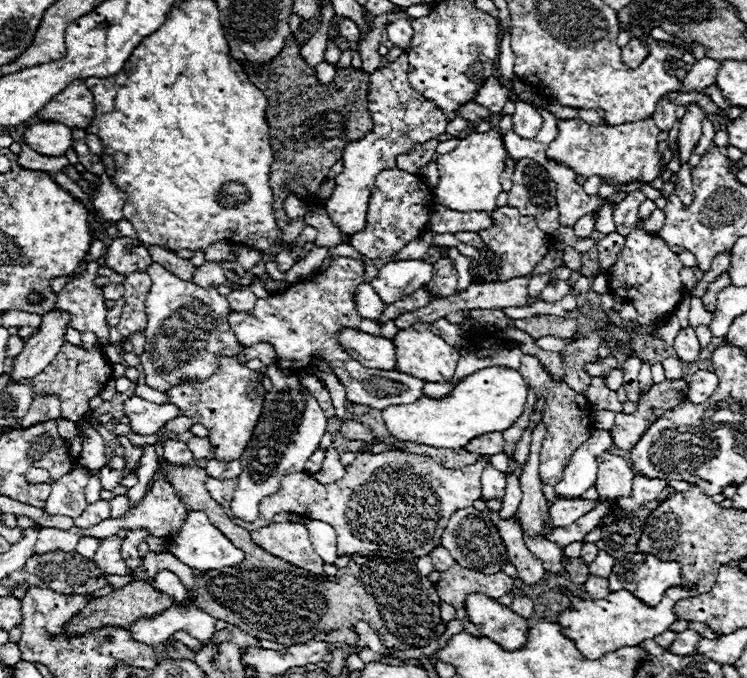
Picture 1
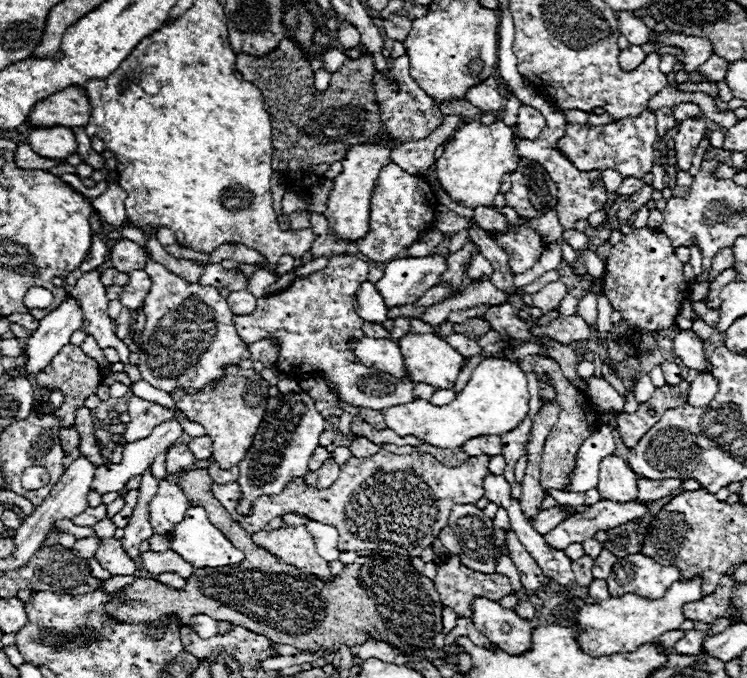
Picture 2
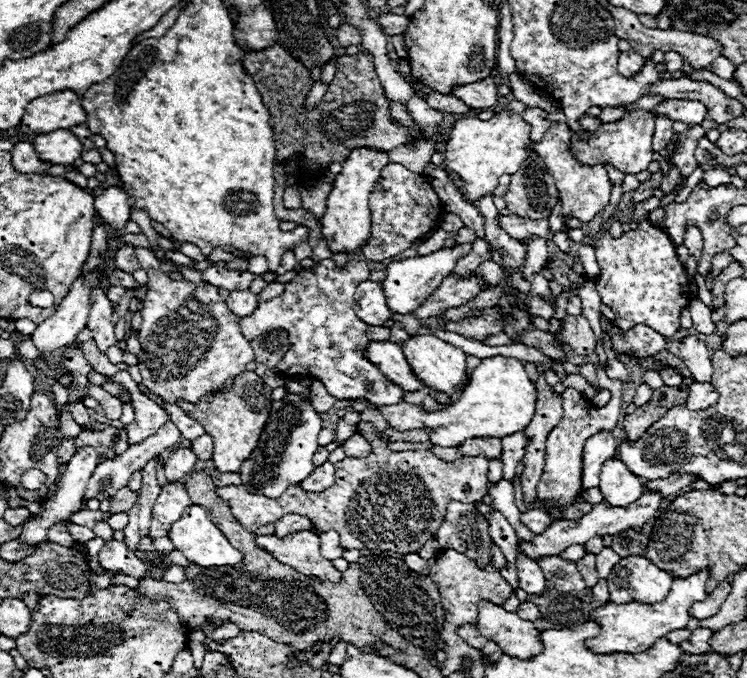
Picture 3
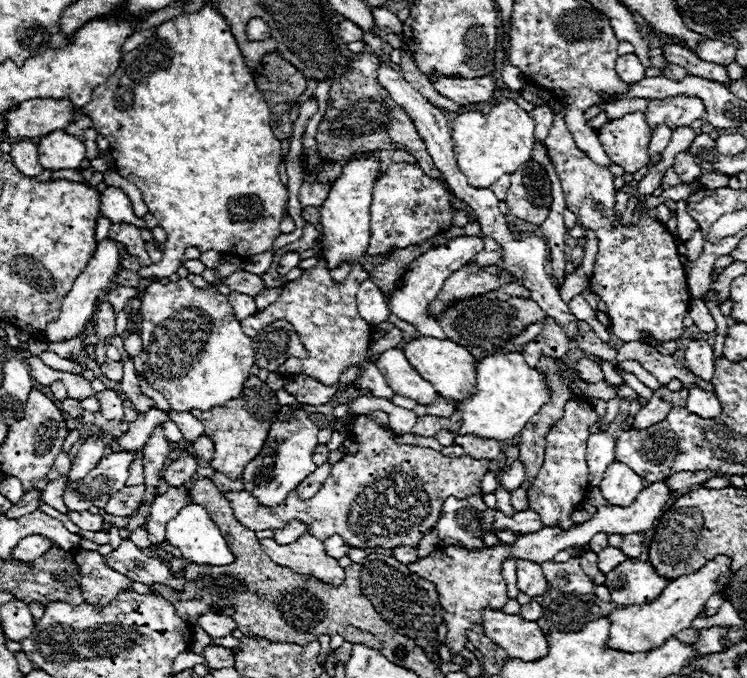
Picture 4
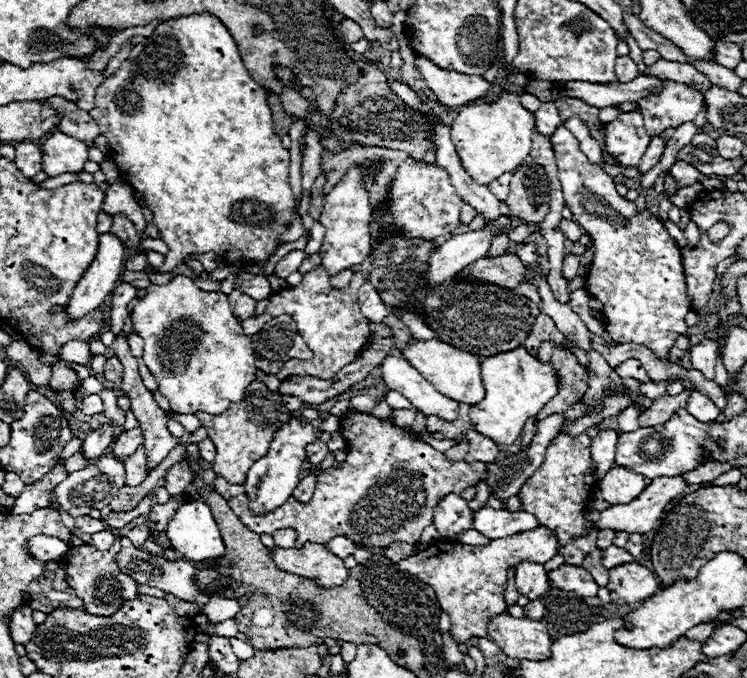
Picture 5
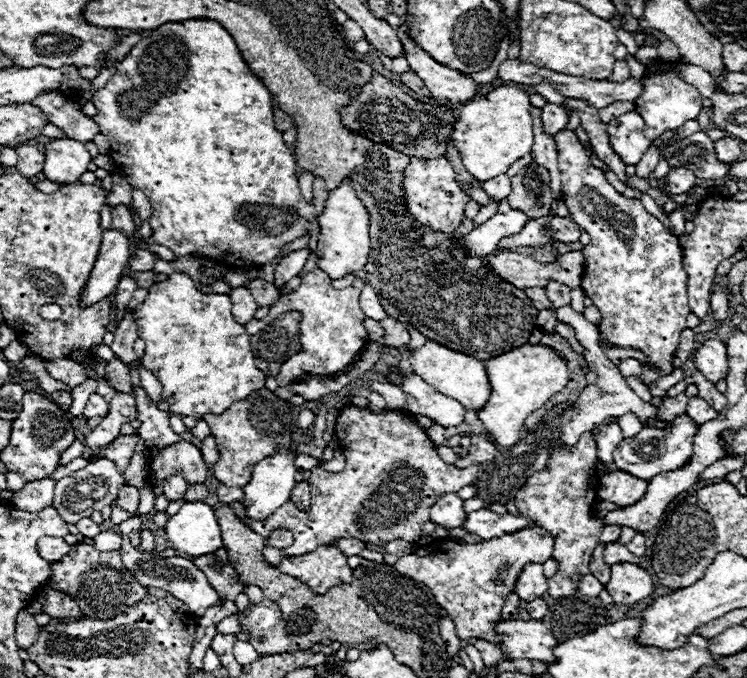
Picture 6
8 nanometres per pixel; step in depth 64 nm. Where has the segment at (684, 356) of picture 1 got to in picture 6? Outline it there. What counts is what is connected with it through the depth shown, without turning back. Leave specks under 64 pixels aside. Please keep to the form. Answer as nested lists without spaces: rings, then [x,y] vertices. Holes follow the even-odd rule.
[[[706,340],[694,354],[696,368],[710,380],[718,382],[728,376],[728,354],[726,344],[720,340]]]

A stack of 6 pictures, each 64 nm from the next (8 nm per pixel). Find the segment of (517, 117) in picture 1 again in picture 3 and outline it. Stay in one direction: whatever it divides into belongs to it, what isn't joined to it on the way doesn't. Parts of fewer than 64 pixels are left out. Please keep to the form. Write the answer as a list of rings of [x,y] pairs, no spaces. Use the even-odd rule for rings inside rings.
[[[526,108],[526,110],[522,112],[522,116],[524,116],[526,122],[532,126],[532,132],[530,132],[532,142],[538,142],[538,140],[544,136],[544,132],[548,130],[548,126],[550,126],[548,112],[542,110],[542,108]]]

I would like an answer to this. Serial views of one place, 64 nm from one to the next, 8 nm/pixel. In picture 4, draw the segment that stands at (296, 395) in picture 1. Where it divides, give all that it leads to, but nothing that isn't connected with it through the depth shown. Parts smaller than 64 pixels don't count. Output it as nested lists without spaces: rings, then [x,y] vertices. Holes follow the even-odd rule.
[[[282,406],[278,420],[272,424],[272,430],[266,438],[264,450],[260,452],[260,458],[254,458],[242,474],[242,482],[246,486],[246,492],[252,494],[262,506],[278,506],[288,498],[288,494],[308,476],[312,470],[316,470],[312,462],[312,450],[318,446],[318,426],[310,418],[310,412],[304,408],[288,408]]]

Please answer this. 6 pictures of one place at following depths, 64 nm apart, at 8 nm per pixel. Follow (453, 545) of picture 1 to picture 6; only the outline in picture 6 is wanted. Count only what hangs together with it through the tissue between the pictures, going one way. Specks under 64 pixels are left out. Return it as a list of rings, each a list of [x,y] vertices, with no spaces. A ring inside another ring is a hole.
[[[454,492],[440,496],[430,508],[430,520],[434,524],[442,524],[448,528],[460,528],[464,518],[466,518],[466,512],[462,510],[462,500]]]

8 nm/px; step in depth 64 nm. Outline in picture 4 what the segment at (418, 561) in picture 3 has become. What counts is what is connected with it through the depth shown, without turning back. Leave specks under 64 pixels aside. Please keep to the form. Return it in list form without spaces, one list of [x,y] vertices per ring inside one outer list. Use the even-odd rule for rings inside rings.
[[[396,546],[396,548],[392,550],[392,556],[394,556],[396,560],[400,560],[402,564],[410,564],[410,562],[414,562],[414,560],[418,558],[416,548],[410,548],[410,546]]]

